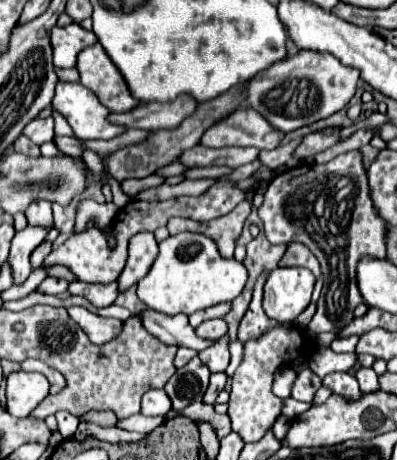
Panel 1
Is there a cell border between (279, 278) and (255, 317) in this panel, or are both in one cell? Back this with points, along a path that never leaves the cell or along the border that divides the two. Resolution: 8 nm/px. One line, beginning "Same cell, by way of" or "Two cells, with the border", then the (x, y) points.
Two cells, with the border (267, 274), (262, 305), (266, 315), (282, 325)

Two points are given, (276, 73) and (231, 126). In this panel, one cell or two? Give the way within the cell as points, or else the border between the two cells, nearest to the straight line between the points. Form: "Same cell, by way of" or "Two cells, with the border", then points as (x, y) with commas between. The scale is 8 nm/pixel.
Two cells, with the border (245, 106), (262, 114), (263, 118), (266, 118), (272, 127), (281, 132)

